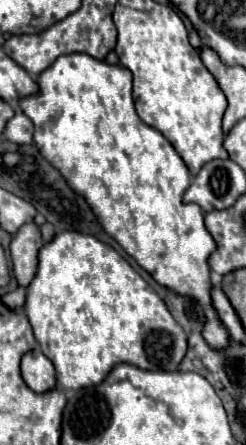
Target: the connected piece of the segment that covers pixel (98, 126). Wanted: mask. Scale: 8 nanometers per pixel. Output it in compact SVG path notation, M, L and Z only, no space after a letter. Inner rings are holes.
M70 53L60 55L48 69L44 69L36 77L36 83L38 93L32 97L22 97L18 105L36 127L34 143L38 145L40 153L62 173L76 193L86 197L104 231L112 235L142 269L146 269L164 287L176 291L178 295L188 295L204 307L204 339L214 349L226 349L230 345L228 331L218 319L210 299L212 281L208 257L216 249L216 243L204 227L202 209L194 203L182 203L182 195L190 185L188 167L174 151L170 141L160 131L146 125L134 109L132 73L122 65L110 65L86 53Z

